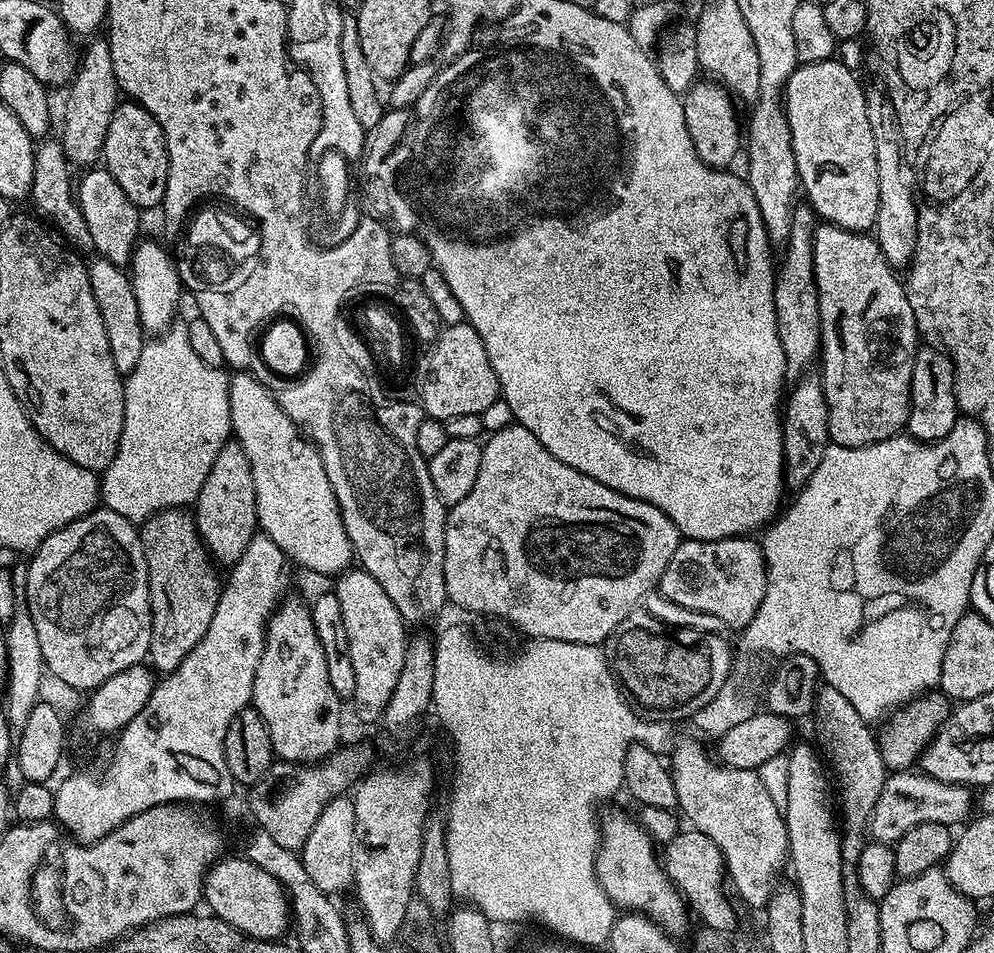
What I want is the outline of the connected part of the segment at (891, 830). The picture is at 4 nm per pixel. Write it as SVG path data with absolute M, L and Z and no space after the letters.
M893 771L884 781L882 794L878 794L878 802L872 811L872 819L866 825L867 831L872 831L871 839L877 844L895 845L896 841L919 824L953 826L959 820L969 819L968 811L972 804L974 808L974 796L968 793L971 791L965 785L943 784L933 776L912 771Z

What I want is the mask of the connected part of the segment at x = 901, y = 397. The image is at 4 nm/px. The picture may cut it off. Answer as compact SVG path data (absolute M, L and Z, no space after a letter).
M821 223L816 229L816 237L812 239L814 252L814 278L818 290L818 306L820 307L820 342L822 345L822 359L818 364L818 375L824 384L826 406L828 407L828 438L838 446L870 446L874 442L889 440L891 436L899 436L905 431L908 422L910 390L912 389L912 363L916 357L918 347L918 329L914 310L908 301L907 287L898 277L897 269L891 268L878 246L875 235L863 232L851 232L840 228L836 224Z

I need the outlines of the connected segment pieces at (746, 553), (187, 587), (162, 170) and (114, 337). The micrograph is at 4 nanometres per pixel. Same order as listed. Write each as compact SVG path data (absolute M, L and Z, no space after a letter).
M748 536L722 540L684 538L662 574L658 592L669 604L722 618L729 629L743 630L748 627L762 602L767 581L763 547L759 541L754 542Z
M168 508L165 512L156 512L150 519L139 525L140 541L146 554L148 567L148 585L150 586L150 606L152 607L152 633L147 659L157 673L167 674L182 666L182 658L202 642L202 634L210 630L210 618L218 606L222 587L222 576L219 576L217 565L208 554L208 547L198 534L196 521L187 516L184 508Z
M117 104L110 118L110 130L106 130L102 164L116 179L118 186L122 186L126 198L130 198L130 202L134 202L137 208L159 209L163 205L168 177L166 138L162 134L162 126L158 126L156 119L141 104Z
M103 258L93 259L88 264L88 277L90 278L90 290L94 290L94 302L98 302L98 314L102 314L102 326L106 326L106 338L114 354L114 366L120 371L121 377L126 378L134 370L134 366L138 366L138 357L142 355L146 343L146 331L139 320L138 302L132 289L132 277L121 265Z

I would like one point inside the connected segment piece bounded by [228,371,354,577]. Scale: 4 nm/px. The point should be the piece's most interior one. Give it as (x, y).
(296, 507)

